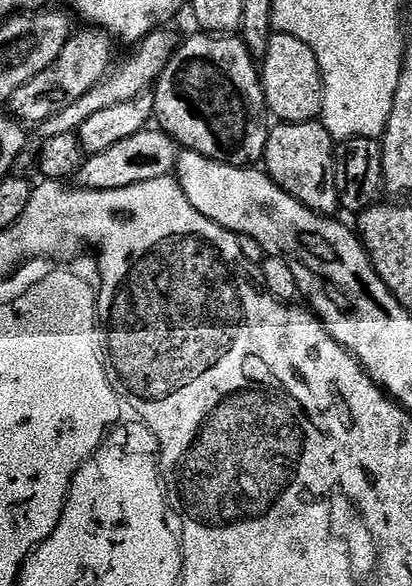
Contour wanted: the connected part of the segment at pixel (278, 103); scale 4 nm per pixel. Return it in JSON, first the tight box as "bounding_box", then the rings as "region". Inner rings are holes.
{"bounding_box":[259,33,325,123],"region":[[[274,33],[269,39],[267,53],[259,67],[261,84],[265,90],[265,105],[270,116],[282,123],[311,123],[321,114],[321,96],[325,94],[325,86],[321,80],[319,61],[315,61],[315,53],[299,41],[299,37]]]}

